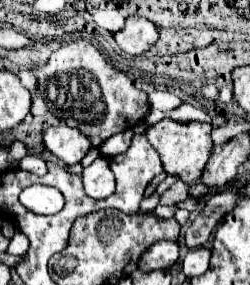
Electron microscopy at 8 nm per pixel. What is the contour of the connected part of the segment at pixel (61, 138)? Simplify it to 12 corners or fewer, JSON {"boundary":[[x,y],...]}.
{"boundary":[[68,124],[48,126],[44,146],[68,166],[92,148]]}

